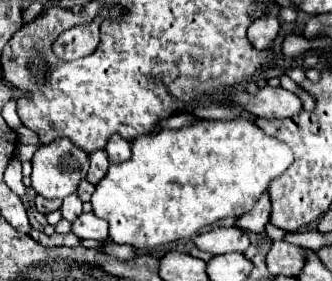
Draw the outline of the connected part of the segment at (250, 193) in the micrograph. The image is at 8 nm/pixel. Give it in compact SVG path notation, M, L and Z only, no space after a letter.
M247 119L235 121L199 121L181 129L159 129L155 135L139 137L133 143L131 159L111 165L107 175L95 185L91 197L93 213L109 224L109 239L117 245L131 245L135 249L151 249L191 237L219 219L241 217L261 197L269 183L281 175L293 161L291 149L265 135L257 125Z

